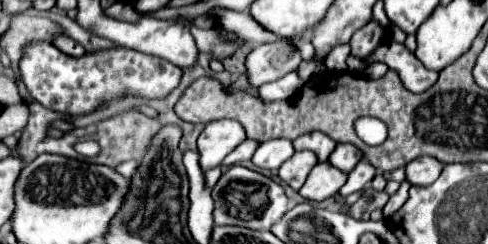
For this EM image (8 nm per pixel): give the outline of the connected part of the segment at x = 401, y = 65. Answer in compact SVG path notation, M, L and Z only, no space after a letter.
M389 42L379 46L379 50L375 50L371 54L371 58L367 60L369 64L373 62L385 62L391 70L399 72L403 86L409 92L425 92L429 90L435 82L437 82L437 72L427 70L415 54L411 54L405 44L399 42Z

